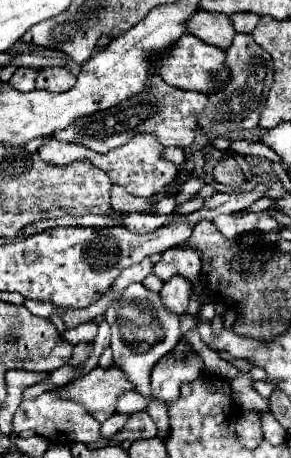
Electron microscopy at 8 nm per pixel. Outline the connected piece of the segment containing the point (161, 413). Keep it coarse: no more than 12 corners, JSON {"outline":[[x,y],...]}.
{"outline":[[152,400],[148,414],[158,426],[158,438],[168,438],[166,404]]}

